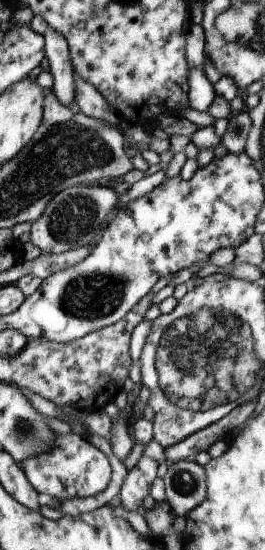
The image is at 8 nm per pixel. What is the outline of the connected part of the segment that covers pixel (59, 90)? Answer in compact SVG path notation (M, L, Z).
M48 28L43 35L43 54L48 61L49 72L52 75L51 90L62 105L74 101L73 69L69 62L69 51L66 40L54 30Z

